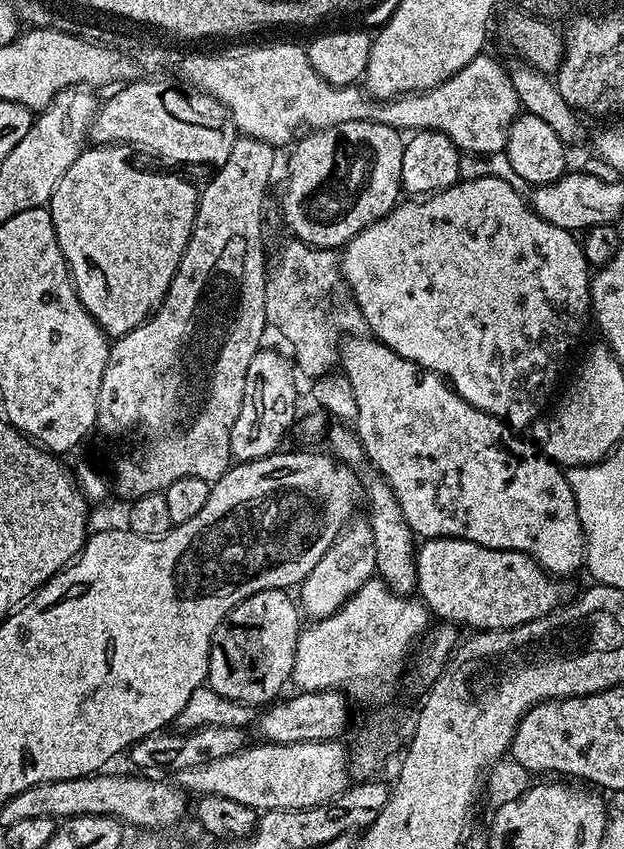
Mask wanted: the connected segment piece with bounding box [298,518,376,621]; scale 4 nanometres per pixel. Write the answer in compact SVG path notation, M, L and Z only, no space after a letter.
M367 519L349 521L349 524L341 529L340 535L336 537L326 554L318 558L318 566L310 570L310 574L298 585L298 604L305 617L313 621L321 620L324 616L334 614L342 605L361 588L367 580L376 576L376 544L374 544L374 534Z

